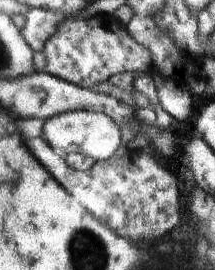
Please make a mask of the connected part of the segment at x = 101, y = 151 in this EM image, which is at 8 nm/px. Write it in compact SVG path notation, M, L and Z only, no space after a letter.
M79 109L79 111L66 112L47 119L43 125L42 138L54 151L63 152L64 157L69 153L83 153L83 155L89 155L94 161L101 162L110 159L115 151L121 149L121 136L120 128L105 113L98 109L91 111Z

